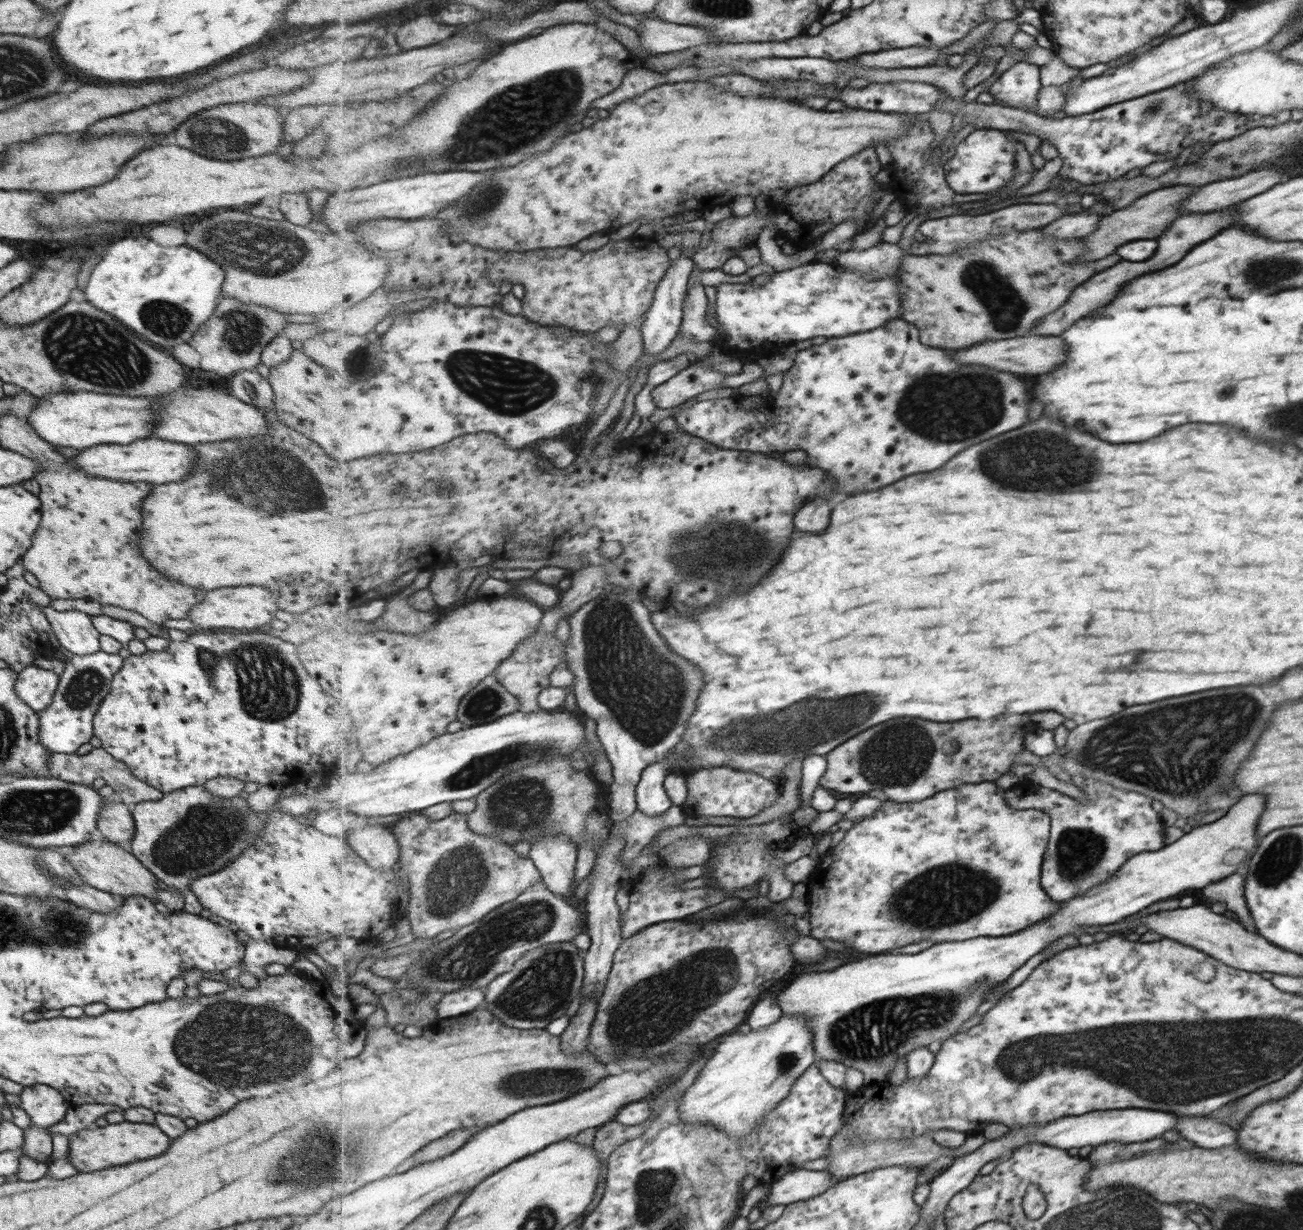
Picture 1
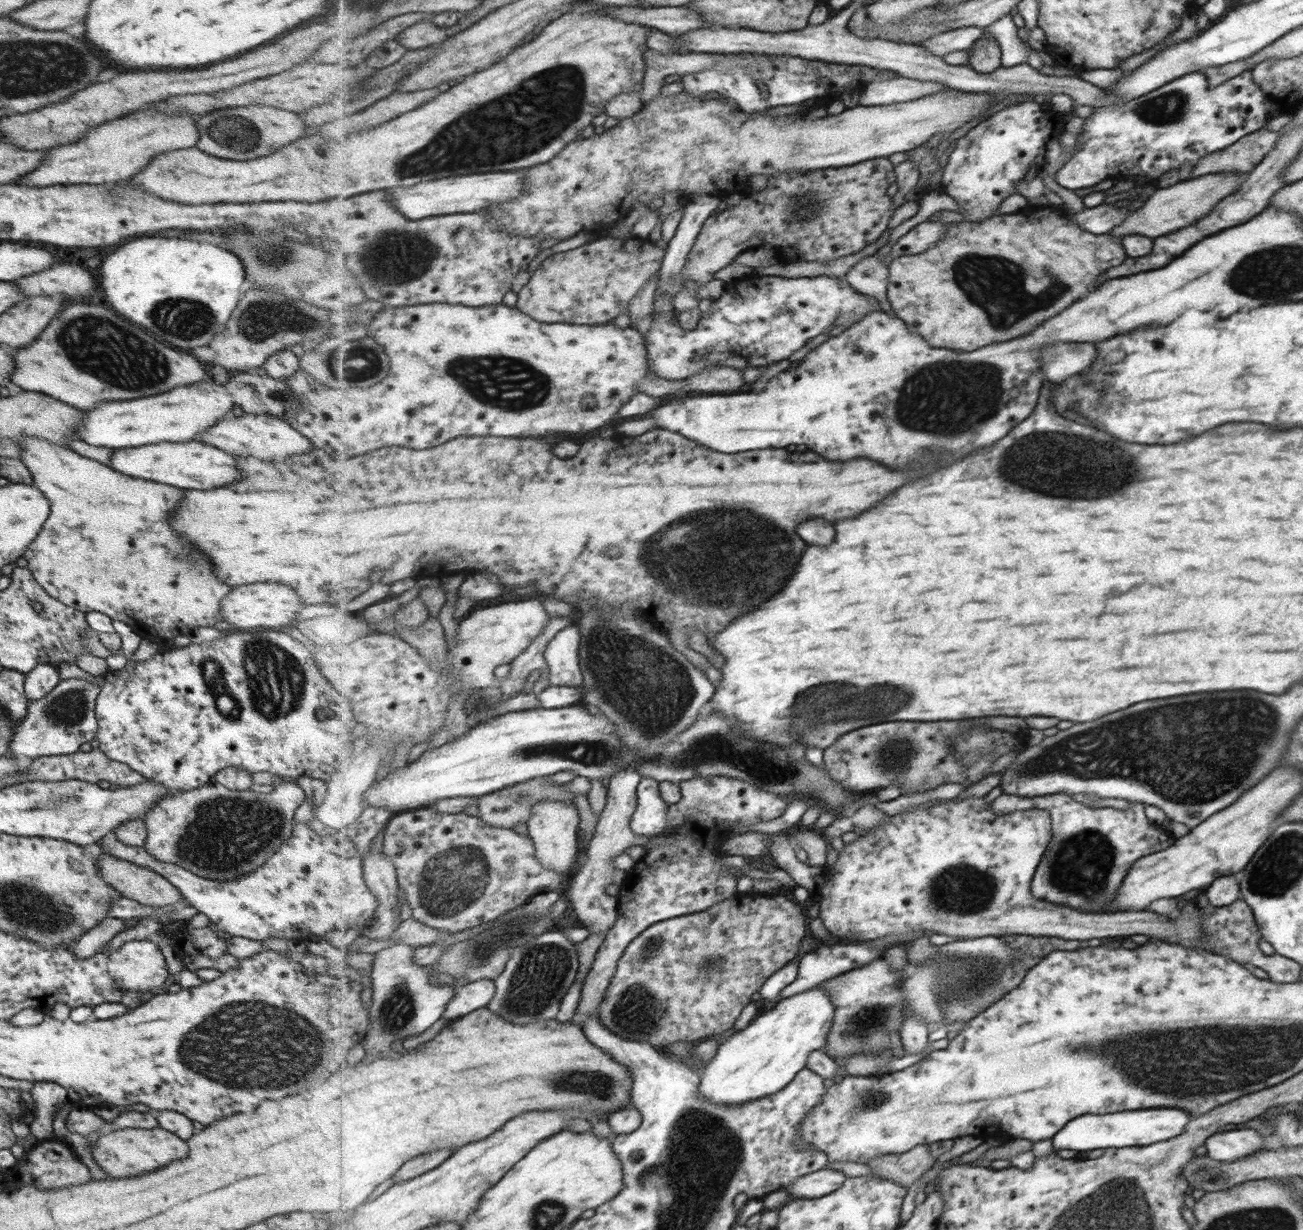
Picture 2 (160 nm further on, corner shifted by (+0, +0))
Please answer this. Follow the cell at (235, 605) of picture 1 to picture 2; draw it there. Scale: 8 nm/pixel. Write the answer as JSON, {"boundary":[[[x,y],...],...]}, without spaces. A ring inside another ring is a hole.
{"boundary":[[[250,584],[238,586],[221,602],[221,615],[224,620],[236,628],[278,628],[278,626],[294,625],[297,614],[304,607],[299,594],[291,586],[282,584]]]}

